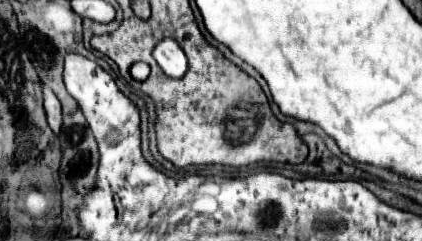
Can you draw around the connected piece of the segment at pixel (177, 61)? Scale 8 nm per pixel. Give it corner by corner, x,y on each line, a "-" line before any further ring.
163,39
155,47
153,57
159,63
159,67
173,79
181,79
187,71
187,57
175,39

